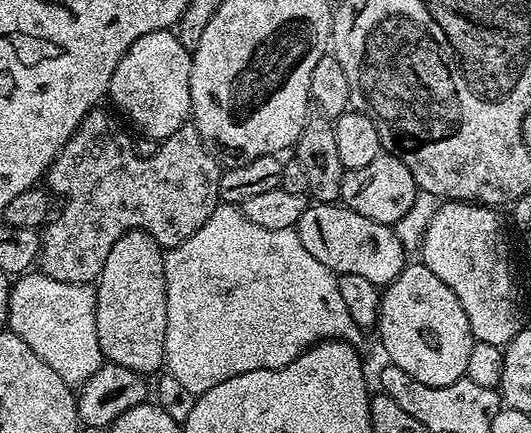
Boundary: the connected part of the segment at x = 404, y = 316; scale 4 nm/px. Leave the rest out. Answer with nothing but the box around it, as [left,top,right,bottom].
[376,262,475,386]

